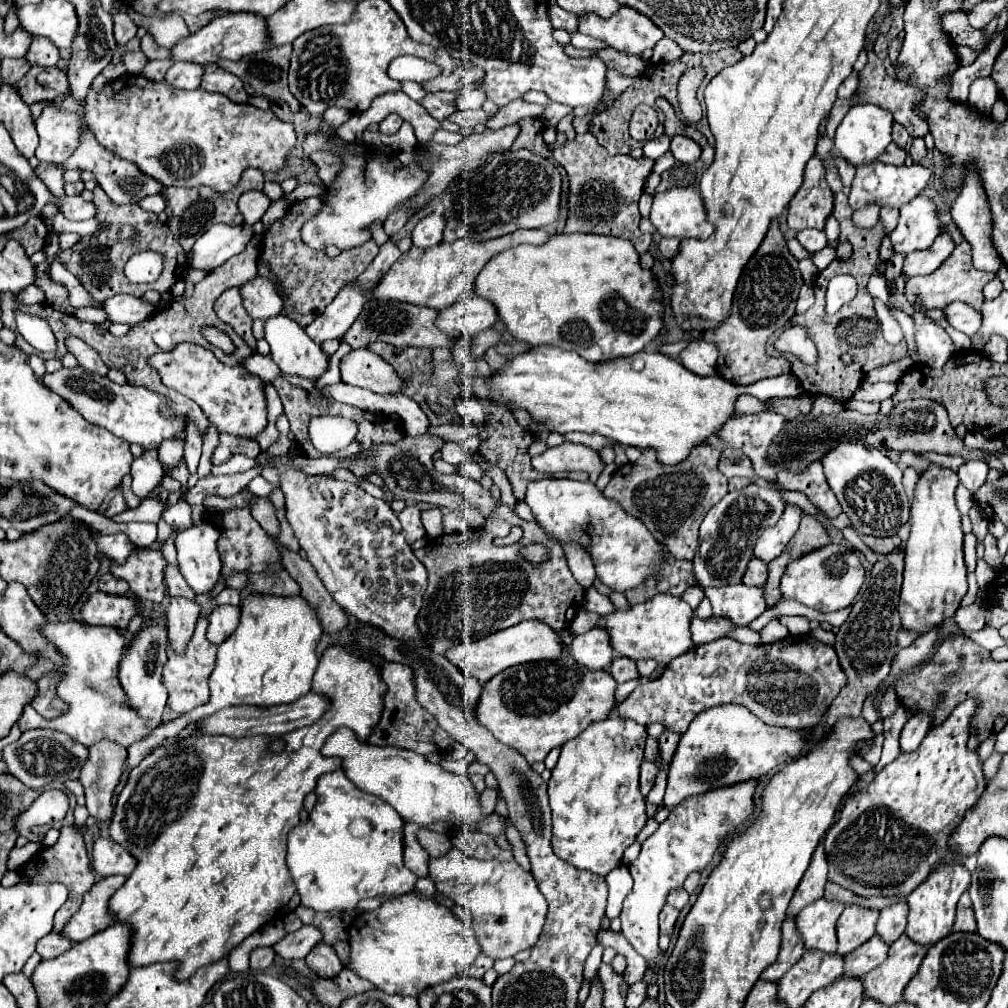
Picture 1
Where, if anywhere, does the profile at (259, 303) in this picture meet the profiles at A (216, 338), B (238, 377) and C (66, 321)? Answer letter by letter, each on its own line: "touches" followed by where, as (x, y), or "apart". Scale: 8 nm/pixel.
A: apart
B: apart
C: touches (247, 280)

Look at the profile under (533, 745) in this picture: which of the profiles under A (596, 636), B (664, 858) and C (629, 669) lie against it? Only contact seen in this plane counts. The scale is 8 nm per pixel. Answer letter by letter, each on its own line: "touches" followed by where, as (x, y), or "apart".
A: touches (584, 664)
B: apart
C: touches (613, 676)

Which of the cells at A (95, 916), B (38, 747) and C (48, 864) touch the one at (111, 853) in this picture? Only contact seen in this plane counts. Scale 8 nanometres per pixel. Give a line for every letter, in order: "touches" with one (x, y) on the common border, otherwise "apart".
A: touches (114, 874)
B: apart
C: touches (93, 868)

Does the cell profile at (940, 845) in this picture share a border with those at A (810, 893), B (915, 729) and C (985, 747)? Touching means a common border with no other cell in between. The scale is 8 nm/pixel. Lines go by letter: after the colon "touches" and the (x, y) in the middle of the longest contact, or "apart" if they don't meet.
A: touches (826, 859)
B: touches (920, 741)
C: touches (978, 755)

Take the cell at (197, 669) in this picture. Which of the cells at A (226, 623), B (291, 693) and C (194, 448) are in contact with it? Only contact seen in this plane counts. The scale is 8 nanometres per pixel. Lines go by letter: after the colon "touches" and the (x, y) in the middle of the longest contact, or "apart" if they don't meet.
A: touches (206, 635)
B: touches (207, 683)
C: apart

